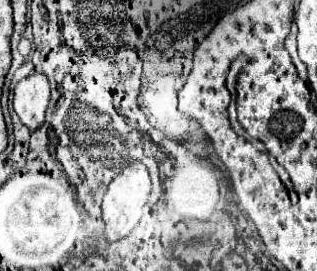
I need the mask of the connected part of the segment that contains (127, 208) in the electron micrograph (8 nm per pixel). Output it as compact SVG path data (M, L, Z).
M127 167L127 179L129 181L119 181L117 175L103 197L103 237L109 243L115 243L123 239L125 233L131 233L137 219L143 215L139 209L149 197L149 173L145 173L145 167Z

